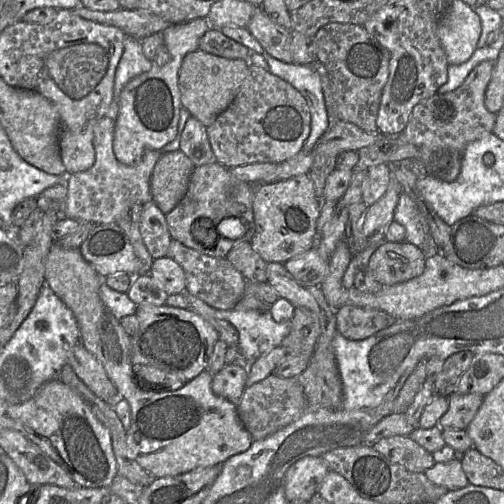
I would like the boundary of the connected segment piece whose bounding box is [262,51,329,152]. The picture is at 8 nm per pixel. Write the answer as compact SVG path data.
M265 51L262 56L269 66L270 73L290 83L307 100L311 114L311 126L309 136L301 151L311 152L316 142L329 127L318 73L314 70L312 65L285 63L270 56Z

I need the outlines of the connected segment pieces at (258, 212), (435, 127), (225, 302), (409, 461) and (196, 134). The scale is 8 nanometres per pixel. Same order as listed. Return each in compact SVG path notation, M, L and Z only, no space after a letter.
M307 174L286 180L254 185L254 234L249 241L252 249L266 263L285 263L313 247L317 237L316 222L320 215L320 200Z
M483 61L469 73L460 87L444 94L436 93L413 108L406 128L398 136L419 148L418 159L426 174L447 182L456 180L466 146L493 131L496 113L488 111L485 106L485 92L493 68L494 62Z
M171 239L167 256L178 263L185 275L185 291L221 310L233 310L243 297L247 281L225 258L211 257Z
M398 435L382 438L372 447L390 462L399 464L410 472L424 473L436 463L432 453L409 436Z
M193 116L187 119L178 150L183 152L194 166L217 162L209 143L206 127Z

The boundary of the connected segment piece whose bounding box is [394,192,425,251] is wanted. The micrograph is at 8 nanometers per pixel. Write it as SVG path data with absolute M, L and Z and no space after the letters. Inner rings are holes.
M404 192L399 196L394 210L394 220L405 228L405 241L414 244L423 251L425 233L422 220L425 220L425 218L414 200Z

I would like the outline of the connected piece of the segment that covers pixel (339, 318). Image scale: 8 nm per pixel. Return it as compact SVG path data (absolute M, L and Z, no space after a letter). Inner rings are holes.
M342 305L335 309L336 331L349 340L363 340L397 320L384 311Z

